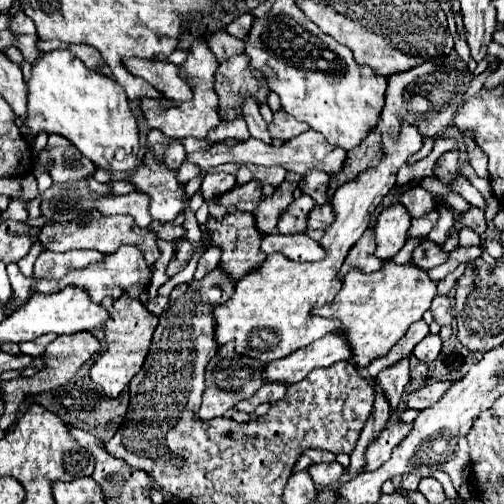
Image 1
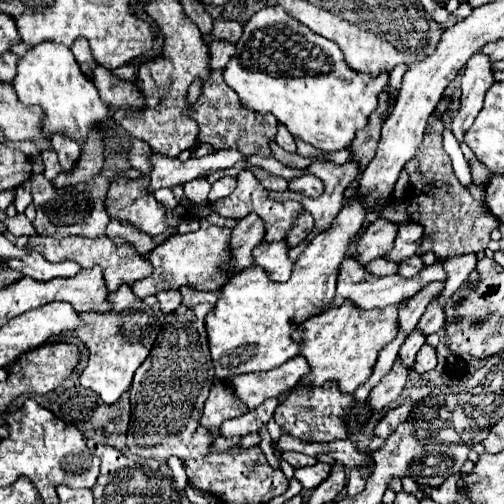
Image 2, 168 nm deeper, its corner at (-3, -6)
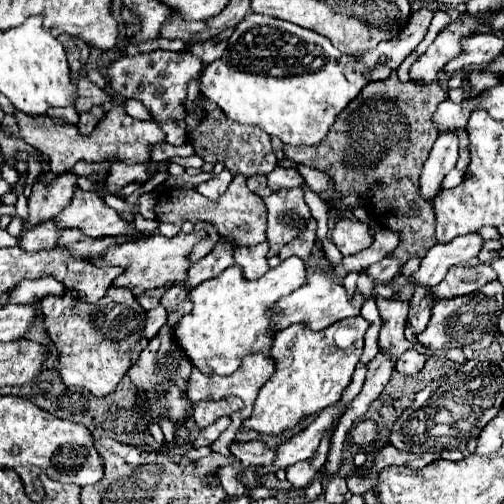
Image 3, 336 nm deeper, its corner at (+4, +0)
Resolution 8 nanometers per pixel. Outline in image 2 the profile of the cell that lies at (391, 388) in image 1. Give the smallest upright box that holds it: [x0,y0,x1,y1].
[400,332,426,368]

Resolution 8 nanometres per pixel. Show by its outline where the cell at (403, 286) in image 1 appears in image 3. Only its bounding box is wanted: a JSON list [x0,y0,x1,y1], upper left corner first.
[243,316,371,434]

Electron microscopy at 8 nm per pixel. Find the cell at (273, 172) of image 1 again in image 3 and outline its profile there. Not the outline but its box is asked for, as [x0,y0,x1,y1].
[247,174,273,198]

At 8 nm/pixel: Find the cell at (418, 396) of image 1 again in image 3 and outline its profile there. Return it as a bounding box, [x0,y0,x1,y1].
[351,420,379,446]

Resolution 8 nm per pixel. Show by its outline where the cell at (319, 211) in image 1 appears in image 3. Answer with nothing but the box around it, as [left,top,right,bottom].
[265,188,311,256]

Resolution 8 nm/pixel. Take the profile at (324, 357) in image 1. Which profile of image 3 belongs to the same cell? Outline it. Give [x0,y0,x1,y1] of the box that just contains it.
[187,354,275,456]

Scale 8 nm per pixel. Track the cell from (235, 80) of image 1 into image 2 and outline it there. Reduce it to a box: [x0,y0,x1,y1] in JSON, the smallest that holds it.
[192,70,278,158]

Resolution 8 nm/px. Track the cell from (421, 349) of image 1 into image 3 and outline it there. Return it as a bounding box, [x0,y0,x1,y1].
[395,350,427,376]

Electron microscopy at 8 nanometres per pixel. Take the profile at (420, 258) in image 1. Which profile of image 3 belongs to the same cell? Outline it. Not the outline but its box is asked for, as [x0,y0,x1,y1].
[367,256,401,282]

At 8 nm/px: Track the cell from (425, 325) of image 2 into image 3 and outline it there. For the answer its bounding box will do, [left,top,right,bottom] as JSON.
[431,258,497,300]

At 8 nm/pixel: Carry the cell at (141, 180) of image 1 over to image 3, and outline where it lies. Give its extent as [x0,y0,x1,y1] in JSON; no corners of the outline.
[57,190,137,238]

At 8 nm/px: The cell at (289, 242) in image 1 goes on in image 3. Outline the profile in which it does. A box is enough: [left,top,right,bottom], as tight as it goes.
[235,242,269,280]

